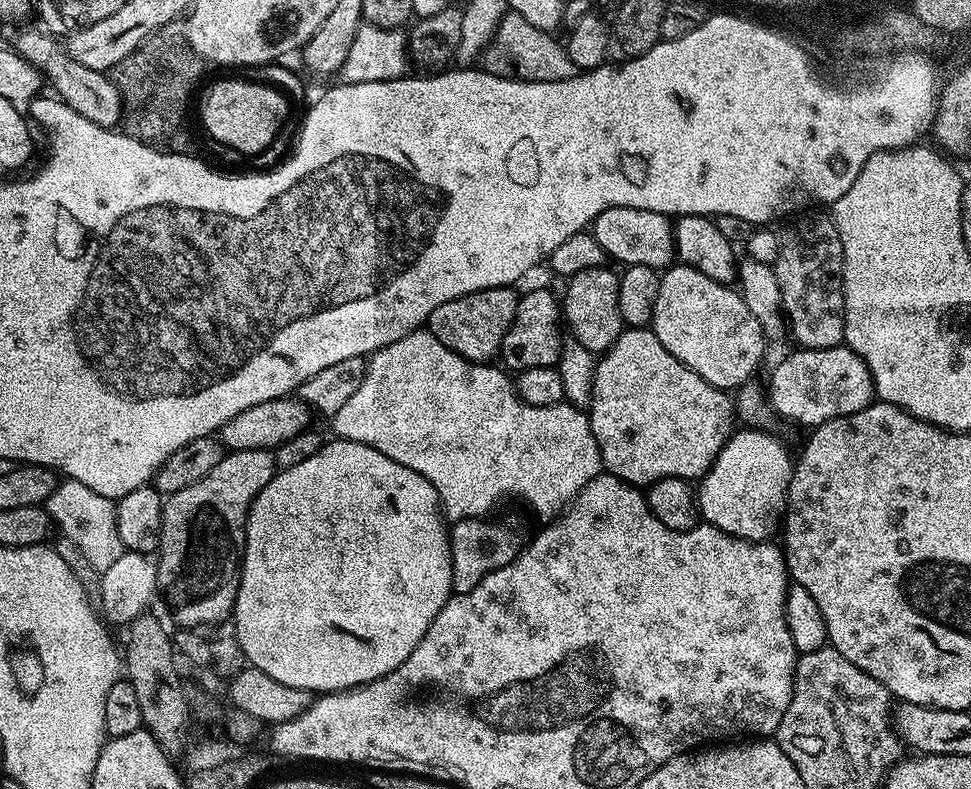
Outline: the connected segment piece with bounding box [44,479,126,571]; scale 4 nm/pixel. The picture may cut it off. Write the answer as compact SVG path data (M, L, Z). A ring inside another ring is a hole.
M65 479L57 483L54 493L44 507L61 535L72 540L91 566L104 571L109 569L111 563L116 562L126 550L117 528L115 505L115 501L95 493L85 483Z

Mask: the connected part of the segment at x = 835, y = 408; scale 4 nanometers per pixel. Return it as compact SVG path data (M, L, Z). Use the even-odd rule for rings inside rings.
M847 346L839 348L802 348L797 347L776 369L772 377L766 383L766 395L768 403L777 417L785 416L796 424L808 424L815 426L825 424L827 420L833 420L846 414L854 414L858 410L868 407L874 400L872 387L872 375L866 366L866 362L854 350Z

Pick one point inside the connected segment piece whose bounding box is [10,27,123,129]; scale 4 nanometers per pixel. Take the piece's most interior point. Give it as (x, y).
(93, 94)

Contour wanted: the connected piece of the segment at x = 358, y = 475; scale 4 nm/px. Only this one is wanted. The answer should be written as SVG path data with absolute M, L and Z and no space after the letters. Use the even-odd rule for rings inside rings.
M339 438L329 439L320 447L318 454L306 458L306 462L301 462L299 466L279 469L270 483L254 498L252 508L248 512L248 521L244 527L244 558L240 565L240 589L236 595L234 623L238 634L238 642L244 651L245 661L251 667L262 670L262 674L270 674L270 678L274 678L274 682L282 682L286 686L298 686L302 690L313 694L345 692L347 688L355 688L362 684L374 682L378 678L398 670L398 666L402 666L402 662L406 662L406 658L410 658L410 654L414 654L414 646L418 646L418 642L422 642L426 630L430 630L430 622L434 622L434 618L438 618L438 610L442 610L442 606L446 606L446 602L453 594L452 541L449 525L446 523L446 517L440 506L438 490L434 490L434 486L430 486L430 482L426 482L426 478L422 478L422 474L414 474L414 470L410 470L410 466L401 466L400 463L394 462L394 458L386 458L386 454L378 454L378 450L374 450L370 446L362 446L362 442L350 442Z

